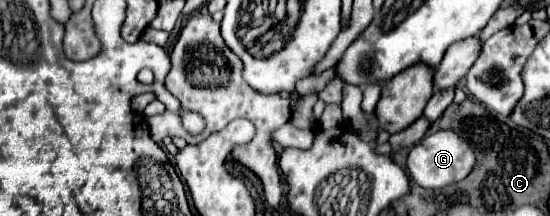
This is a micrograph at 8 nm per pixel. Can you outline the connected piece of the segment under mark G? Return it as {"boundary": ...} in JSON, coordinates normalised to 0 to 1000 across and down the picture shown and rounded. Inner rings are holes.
{"boundary":[[[796,602],[789,620],[771,630],[742,713],[742,787],[749,833],[775,880],[800,880],[815,852],[844,833],[862,769],[858,685],[822,602]]]}

